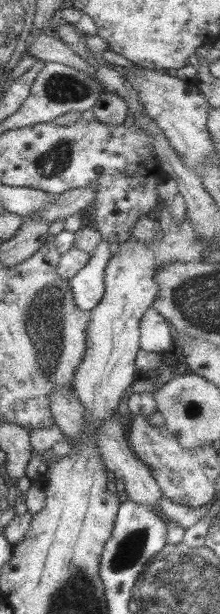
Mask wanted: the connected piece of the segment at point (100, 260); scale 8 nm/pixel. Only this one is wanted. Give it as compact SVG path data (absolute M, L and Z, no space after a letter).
M101 240L91 254L88 264L69 280L74 303L86 313L98 306L105 293L105 271L114 246L108 240Z

